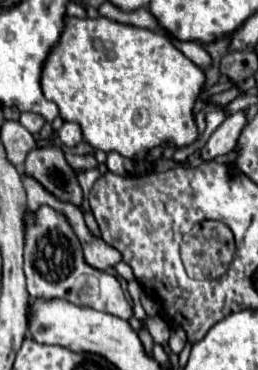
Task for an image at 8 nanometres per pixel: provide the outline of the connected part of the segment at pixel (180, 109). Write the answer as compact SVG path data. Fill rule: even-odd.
M98 16L98 18L66 18L66 28L60 36L60 42L56 44L54 52L50 52L48 60L46 60L46 68L42 70L42 90L44 90L44 96L52 102L58 104L60 108L60 116L62 120L68 120L68 122L78 122L82 126L82 134L84 134L84 140L96 148L96 150L102 150L102 152L118 152L122 154L124 158L136 158L140 154L146 154L148 150L152 148L166 148L166 146L172 146L176 150L184 148L184 146L190 146L198 140L198 126L196 126L196 120L194 120L194 106L198 102L198 96L202 92L206 84L206 76L202 72L202 68L198 68L194 62L190 62L172 42L166 34L158 32L158 30L148 30L148 28L136 28L136 26L126 26L126 24L118 24L114 20L108 20L104 16Z

